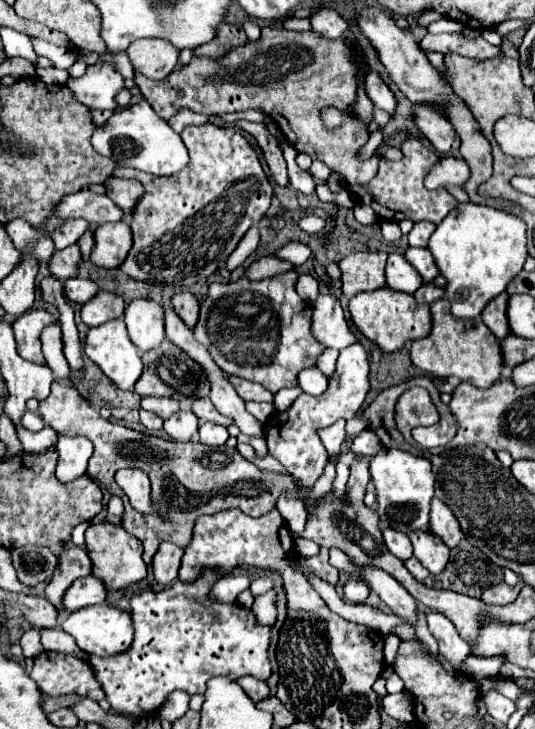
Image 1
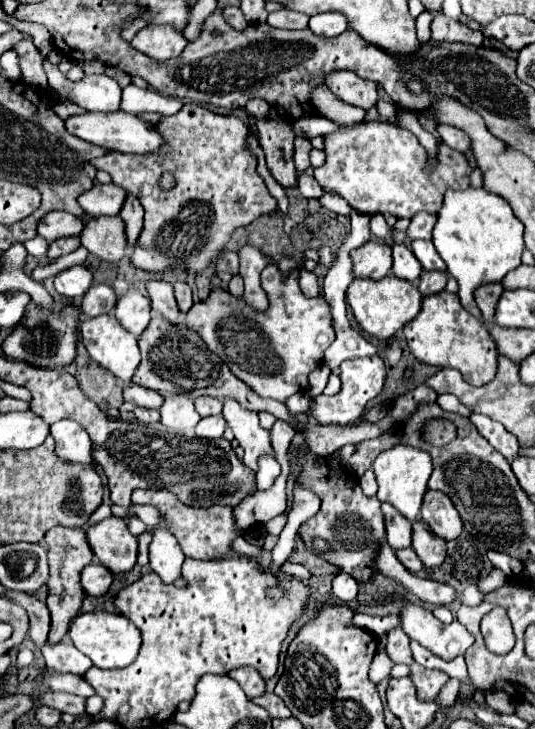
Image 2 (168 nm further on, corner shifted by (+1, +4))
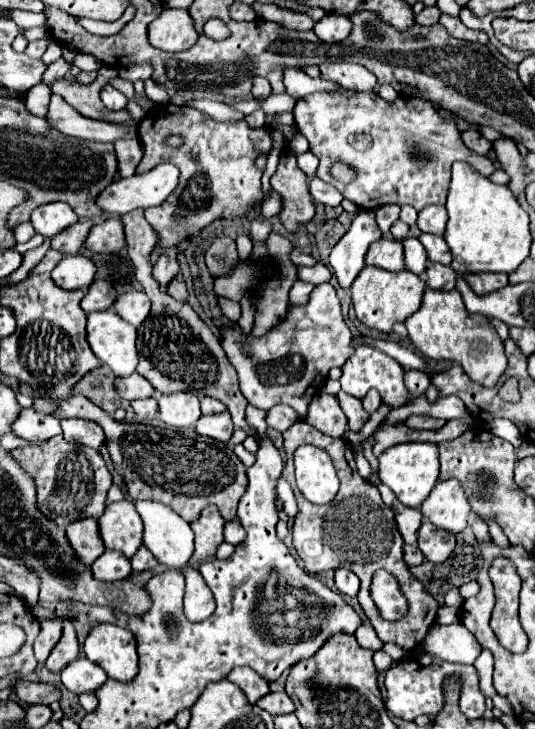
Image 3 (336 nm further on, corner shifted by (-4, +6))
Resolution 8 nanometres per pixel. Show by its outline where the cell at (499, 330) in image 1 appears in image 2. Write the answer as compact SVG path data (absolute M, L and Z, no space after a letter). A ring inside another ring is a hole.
M493 282L493 284L483 284L475 290L475 302L479 306L479 310L483 312L483 320L485 324L493 324L493 314L495 314L495 304L499 300L503 292L503 286L499 282Z

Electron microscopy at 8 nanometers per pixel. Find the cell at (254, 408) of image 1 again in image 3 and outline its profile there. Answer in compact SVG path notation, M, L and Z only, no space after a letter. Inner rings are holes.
M274 406L266 414L266 424L278 432L284 432L288 426L292 426L300 416L290 406Z

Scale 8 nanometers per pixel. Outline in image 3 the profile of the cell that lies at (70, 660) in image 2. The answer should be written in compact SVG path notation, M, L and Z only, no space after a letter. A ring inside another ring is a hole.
M78 656L76 662L60 670L60 678L70 692L80 694L80 692L94 692L106 682L108 676L104 674L104 670L100 670L100 666L96 666L94 662L88 662L86 656Z

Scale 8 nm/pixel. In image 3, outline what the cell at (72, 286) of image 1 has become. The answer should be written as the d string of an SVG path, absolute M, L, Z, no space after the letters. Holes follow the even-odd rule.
M68 256L52 270L52 280L64 290L86 290L94 282L96 266L84 256Z

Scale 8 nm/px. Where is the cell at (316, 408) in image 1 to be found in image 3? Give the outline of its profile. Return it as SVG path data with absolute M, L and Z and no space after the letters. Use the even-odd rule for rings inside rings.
M360 346L360 348L354 350L354 354L342 366L342 376L339 381L342 390L359 399L364 398L370 388L376 388L380 392L380 396L382 396L382 402L390 404L392 408L398 408L398 406L402 406L408 400L402 376L404 376L404 370L394 358L386 356L380 350Z

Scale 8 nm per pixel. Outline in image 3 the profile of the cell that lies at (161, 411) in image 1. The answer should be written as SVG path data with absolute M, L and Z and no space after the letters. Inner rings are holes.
M130 374L126 378L116 378L114 382L116 392L124 398L124 400L136 400L136 398L152 398L156 394L156 390L140 376L140 374Z

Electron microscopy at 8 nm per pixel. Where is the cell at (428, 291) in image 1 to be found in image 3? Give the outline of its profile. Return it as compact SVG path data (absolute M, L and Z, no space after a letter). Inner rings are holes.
M430 264L426 268L426 286L434 290L452 290L456 282L456 272L444 264Z

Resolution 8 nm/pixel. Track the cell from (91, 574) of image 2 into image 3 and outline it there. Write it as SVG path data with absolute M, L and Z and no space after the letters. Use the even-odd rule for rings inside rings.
M106 550L94 564L92 564L92 574L102 580L102 582L116 582L124 580L132 574L130 560L114 550Z

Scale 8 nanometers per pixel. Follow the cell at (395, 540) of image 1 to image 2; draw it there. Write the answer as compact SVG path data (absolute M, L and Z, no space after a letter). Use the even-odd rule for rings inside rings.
M383 502L381 508L383 508L383 514L385 514L385 528L387 528L389 546L393 550L409 548L411 546L411 522L387 502Z

